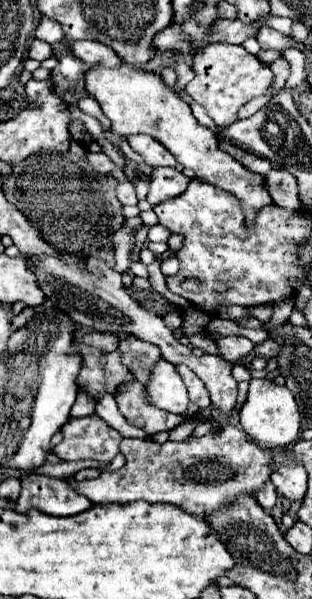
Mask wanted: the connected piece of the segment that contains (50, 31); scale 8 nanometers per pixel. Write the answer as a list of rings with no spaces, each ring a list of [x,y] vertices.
[[[46,16],[40,18],[34,34],[36,34],[38,40],[44,40],[44,42],[48,42],[48,44],[58,44],[58,42],[62,42],[62,38],[64,38],[62,26],[56,24],[54,20],[46,18]]]

